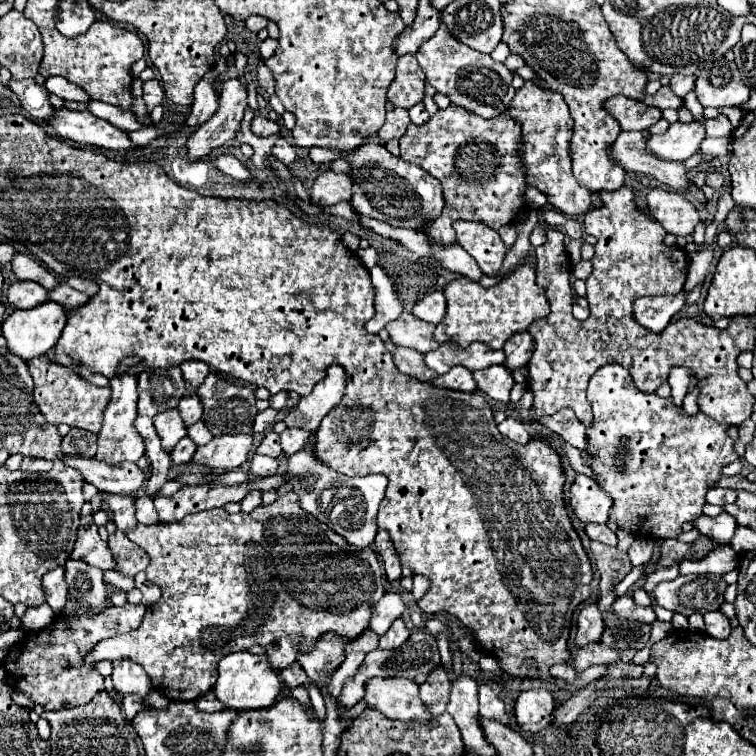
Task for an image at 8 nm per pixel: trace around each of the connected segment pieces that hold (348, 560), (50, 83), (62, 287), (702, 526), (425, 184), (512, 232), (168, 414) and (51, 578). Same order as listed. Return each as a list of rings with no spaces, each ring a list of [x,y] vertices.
[[[294,491],[290,493],[284,493],[280,495],[272,505],[260,505],[258,509],[254,509],[252,513],[226,513],[224,509],[210,509],[210,511],[202,511],[202,513],[192,513],[192,515],[186,515],[182,521],[176,521],[176,523],[158,523],[158,525],[136,525],[134,531],[128,531],[126,533],[130,541],[134,541],[136,545],[140,545],[148,557],[150,557],[150,567],[146,569],[146,577],[156,583],[160,589],[162,589],[162,597],[150,605],[146,609],[146,615],[144,615],[144,621],[138,629],[130,631],[130,633],[124,633],[124,635],[116,635],[112,638],[108,638],[100,641],[98,645],[88,653],[86,661],[88,663],[98,663],[102,660],[114,661],[126,657],[138,665],[144,667],[146,675],[150,677],[152,685],[162,691],[164,695],[168,695],[170,701],[194,701],[198,699],[198,695],[204,695],[208,693],[214,683],[216,683],[216,677],[218,677],[218,663],[222,657],[226,657],[228,653],[234,653],[234,651],[246,651],[250,649],[254,643],[262,645],[266,649],[266,653],[270,655],[270,663],[278,669],[284,669],[288,665],[292,665],[300,653],[308,651],[314,647],[316,639],[328,631],[334,631],[342,637],[348,637],[348,639],[356,639],[358,635],[362,635],[362,631],[368,627],[368,621],[370,621],[370,605],[374,605],[386,591],[384,591],[384,569],[382,565],[378,565],[378,557],[376,553],[366,547],[366,549],[358,549],[358,547],[350,547],[350,543],[346,543],[346,539],[342,539],[340,535],[336,535],[332,529],[328,529],[324,523],[320,523],[318,519],[314,519],[310,513],[306,513],[302,507],[300,507],[300,501],[298,501],[298,495]]]
[[[48,77],[44,85],[46,85],[46,89],[48,89],[50,93],[54,93],[54,95],[66,99],[66,101],[82,101],[82,103],[90,101],[90,97],[86,95],[84,89],[72,85],[72,83],[66,81],[64,77]]]
[[[60,283],[56,289],[52,289],[50,293],[50,299],[52,301],[58,301],[60,305],[64,305],[66,309],[72,309],[72,307],[80,307],[84,305],[86,301],[90,301],[90,297],[86,293],[80,293],[80,291],[74,291],[68,287],[68,283]]]
[[[720,513],[718,517],[706,517],[700,515],[698,519],[692,521],[692,525],[700,531],[700,535],[706,535],[718,543],[730,543],[730,539],[734,537],[734,531],[738,527],[736,519],[728,513]]]
[[[368,143],[358,147],[352,153],[340,153],[332,149],[312,147],[310,151],[312,163],[334,161],[338,157],[346,157],[352,163],[352,177],[354,177],[354,199],[352,207],[366,217],[374,217],[378,221],[386,221],[392,227],[408,227],[408,229],[424,229],[430,221],[438,219],[444,207],[444,193],[442,185],[436,177],[426,173],[422,167],[402,161],[386,151],[384,145]]]
[[[514,225],[500,227],[500,229],[498,229],[498,233],[500,233],[500,237],[502,237],[502,241],[504,241],[504,245],[506,245],[506,247],[512,247],[512,245],[514,245],[514,241],[516,241],[516,237],[518,237],[518,233],[516,233],[516,227],[514,227]]]
[[[170,409],[170,411],[162,411],[154,417],[154,425],[156,431],[162,439],[162,445],[172,451],[174,445],[186,437],[186,425],[182,423],[182,417],[178,415],[178,409]]]
[[[56,567],[56,569],[48,571],[42,579],[42,585],[44,585],[44,593],[46,593],[46,603],[54,609],[56,615],[60,615],[64,611],[66,597],[68,597],[68,587],[64,581],[64,569]]]

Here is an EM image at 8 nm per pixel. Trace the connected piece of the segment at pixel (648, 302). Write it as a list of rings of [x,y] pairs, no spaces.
[[[684,289],[678,295],[668,297],[640,297],[634,301],[634,319],[642,327],[660,333],[670,323],[670,319],[684,307],[684,301]]]

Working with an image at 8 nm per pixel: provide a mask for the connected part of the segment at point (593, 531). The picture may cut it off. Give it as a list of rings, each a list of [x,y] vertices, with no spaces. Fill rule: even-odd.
[[[588,523],[586,525],[586,533],[592,541],[600,541],[604,545],[616,547],[618,545],[618,537],[614,531],[610,531],[606,525],[598,525],[598,523]]]

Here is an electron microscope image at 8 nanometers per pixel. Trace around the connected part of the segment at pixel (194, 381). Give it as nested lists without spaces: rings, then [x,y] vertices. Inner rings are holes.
[[[184,361],[180,365],[184,379],[192,385],[192,387],[200,387],[202,381],[206,379],[206,375],[210,373],[210,367],[204,361]]]

